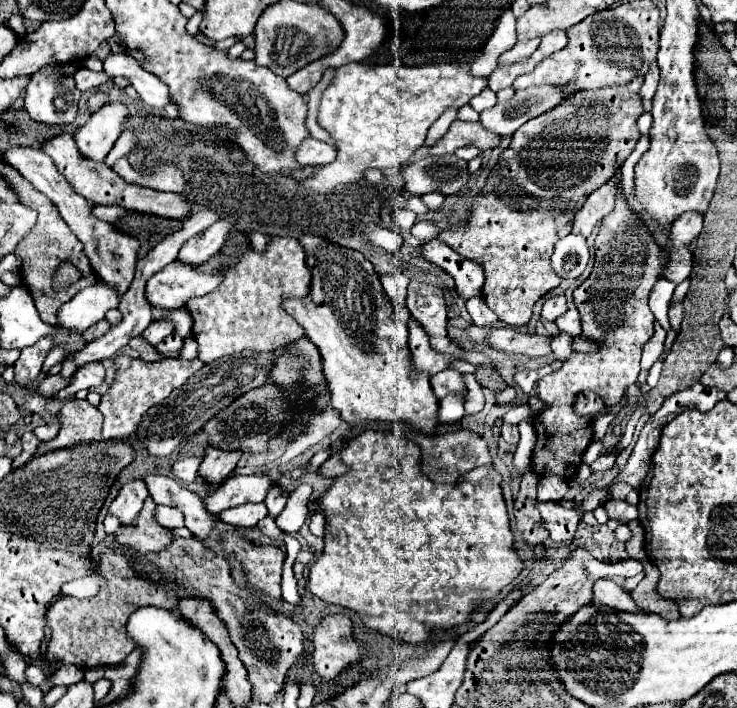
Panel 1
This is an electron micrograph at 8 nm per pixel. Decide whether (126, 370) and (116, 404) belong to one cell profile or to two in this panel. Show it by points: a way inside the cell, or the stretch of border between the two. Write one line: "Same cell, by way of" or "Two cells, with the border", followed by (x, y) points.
Same cell, by way of (128, 388)

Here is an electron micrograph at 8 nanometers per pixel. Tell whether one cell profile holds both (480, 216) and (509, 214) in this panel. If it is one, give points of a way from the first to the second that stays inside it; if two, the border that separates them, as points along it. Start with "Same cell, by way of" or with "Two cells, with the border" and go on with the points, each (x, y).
Same cell, by way of (494, 214)

